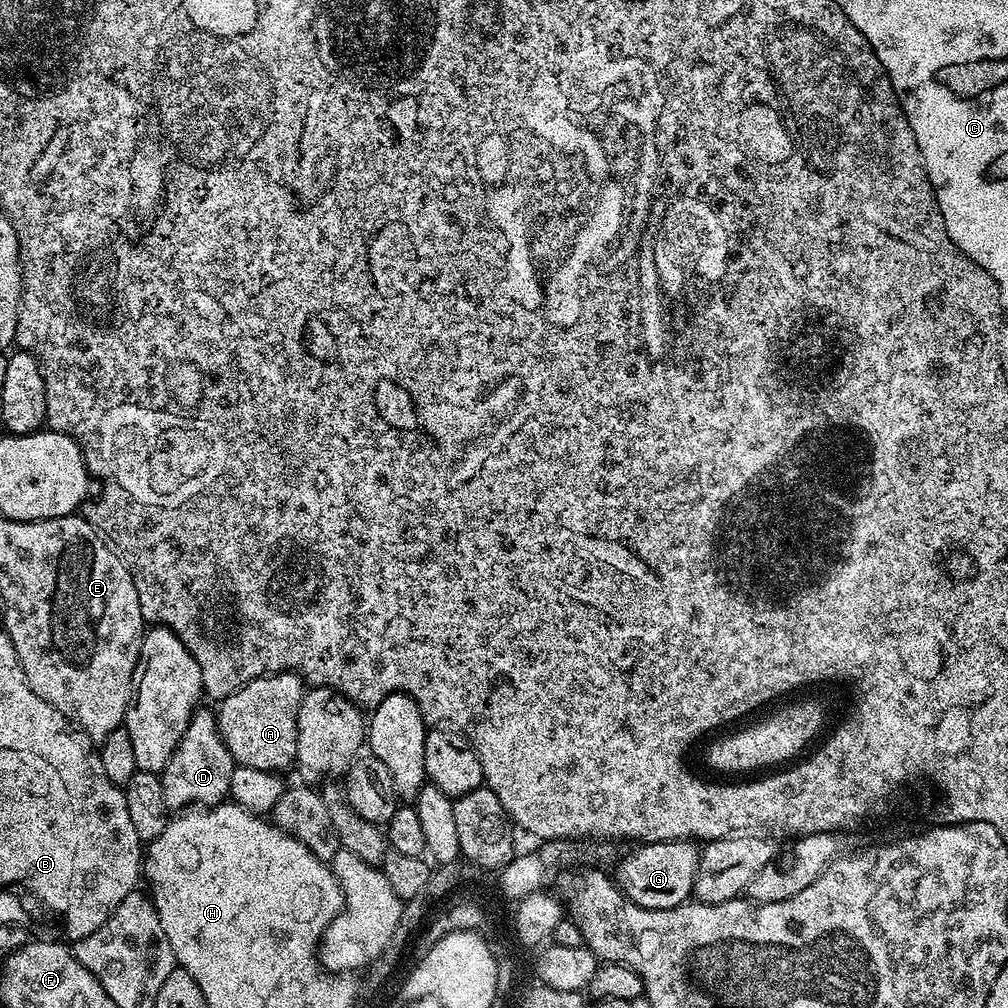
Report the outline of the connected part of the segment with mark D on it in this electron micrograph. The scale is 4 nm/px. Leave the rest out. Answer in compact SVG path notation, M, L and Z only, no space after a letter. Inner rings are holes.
M197 711L190 726L186 726L182 742L178 742L174 754L170 754L170 762L166 762L164 771L159 773L166 806L169 810L187 810L193 806L215 806L221 803L228 796L230 774L234 774L237 766L220 737L215 711Z

